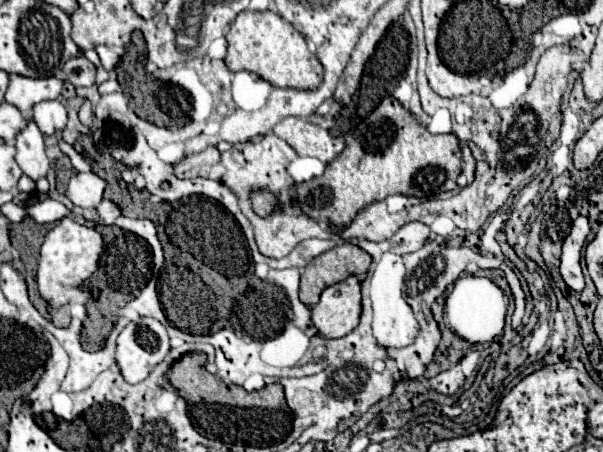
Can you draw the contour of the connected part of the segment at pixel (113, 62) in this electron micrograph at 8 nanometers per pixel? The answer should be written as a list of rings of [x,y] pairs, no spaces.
[[[97,46],[95,50],[97,50],[97,54],[99,54],[99,58],[101,58],[101,64],[103,64],[105,70],[111,72],[111,70],[117,68],[117,64],[119,64],[119,56],[117,56],[115,52],[111,52],[107,46]]]

